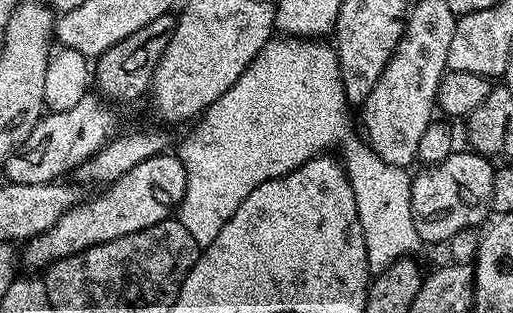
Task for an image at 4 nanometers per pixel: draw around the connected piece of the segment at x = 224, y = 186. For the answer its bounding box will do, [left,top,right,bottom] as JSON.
[179,37,423,273]

